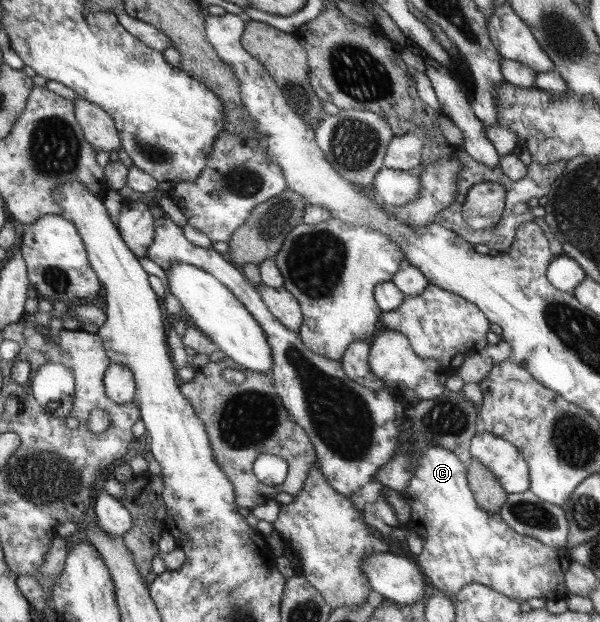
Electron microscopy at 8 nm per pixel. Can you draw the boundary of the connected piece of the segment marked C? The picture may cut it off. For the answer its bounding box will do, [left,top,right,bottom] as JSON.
[399,445,572,603]

